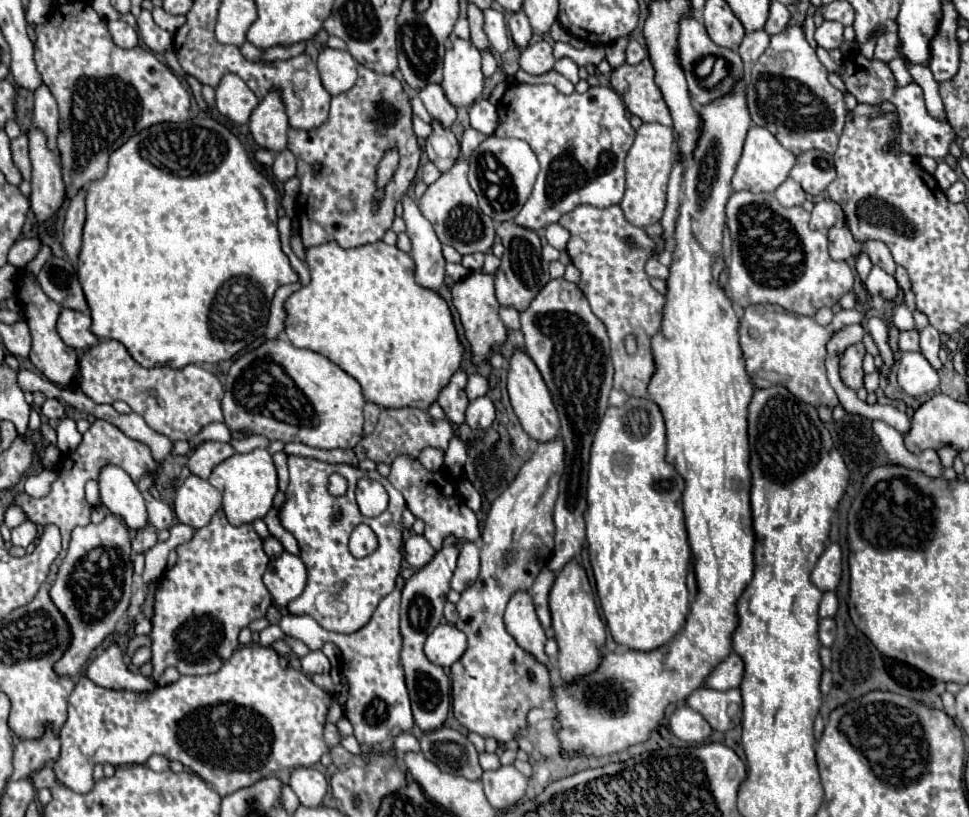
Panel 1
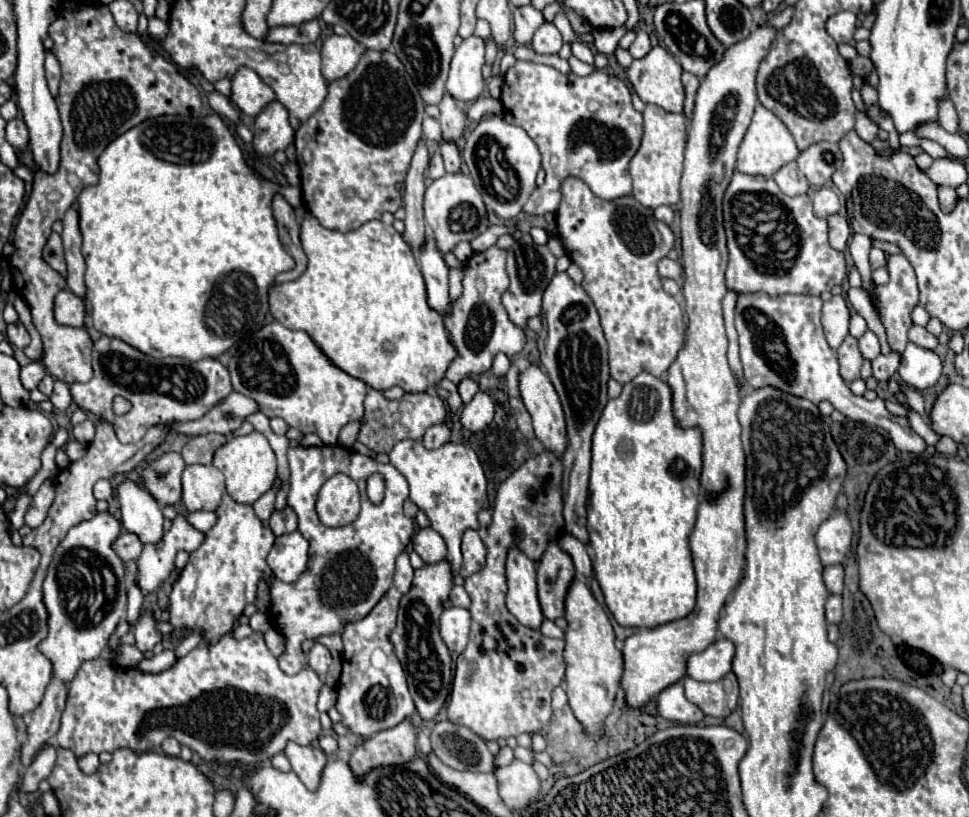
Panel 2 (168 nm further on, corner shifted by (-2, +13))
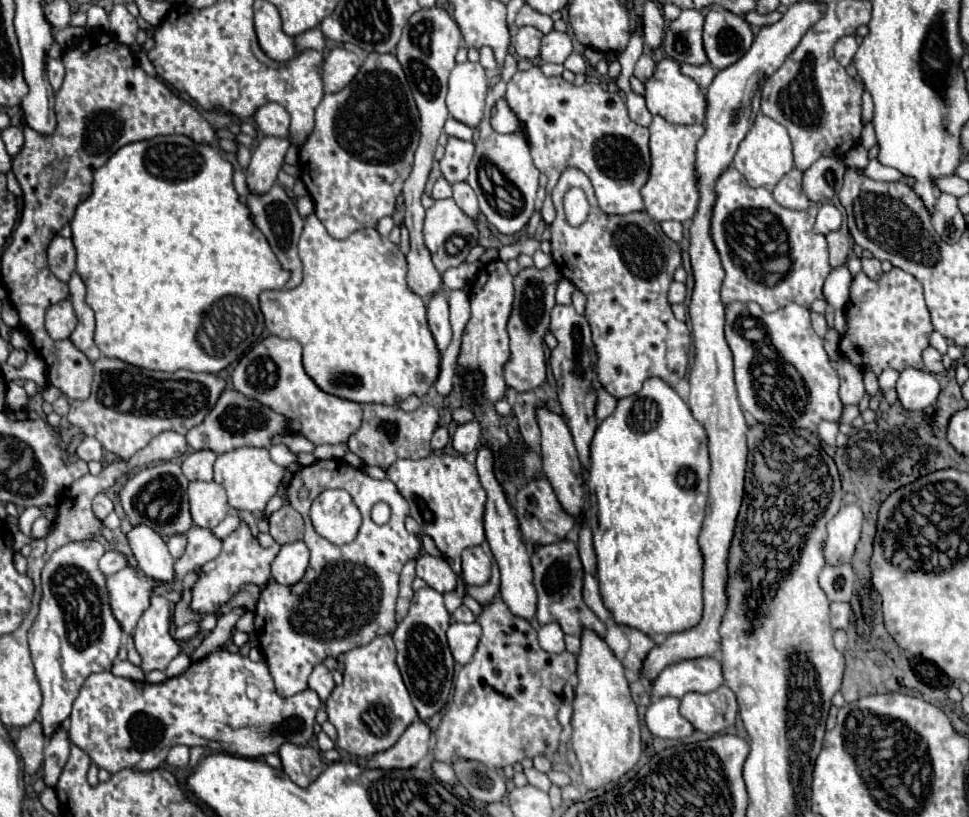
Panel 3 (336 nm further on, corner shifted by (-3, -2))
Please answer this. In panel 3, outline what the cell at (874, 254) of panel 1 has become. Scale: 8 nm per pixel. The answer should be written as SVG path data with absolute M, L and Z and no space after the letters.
M892 268L890 272L884 272L880 280L870 280L864 272L858 272L852 280L850 302L844 312L848 318L848 332L840 340L840 352L852 364L876 374L886 368L924 368L922 350L928 346L928 334L934 328L924 304L922 284L912 274Z

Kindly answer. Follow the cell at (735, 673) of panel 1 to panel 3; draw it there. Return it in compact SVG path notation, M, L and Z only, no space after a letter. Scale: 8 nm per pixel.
M716 658L682 660L664 668L652 684L652 696L682 698L686 692L714 692L724 684L722 664Z

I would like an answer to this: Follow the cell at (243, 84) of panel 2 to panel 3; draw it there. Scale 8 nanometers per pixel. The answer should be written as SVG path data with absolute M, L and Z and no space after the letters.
M268 102L264 106L260 106L254 112L254 122L258 132L262 132L264 136L286 136L288 138L288 124L290 124L290 116L288 112L276 104L276 102Z

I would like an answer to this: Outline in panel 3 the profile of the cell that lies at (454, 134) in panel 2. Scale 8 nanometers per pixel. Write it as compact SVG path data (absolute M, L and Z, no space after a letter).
M452 136L448 138L444 158L440 160L440 170L450 184L466 180L472 154L474 154L474 144L472 142L452 138Z

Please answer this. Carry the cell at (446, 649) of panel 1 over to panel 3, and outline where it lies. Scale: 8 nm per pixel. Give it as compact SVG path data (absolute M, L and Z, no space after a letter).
M452 622L450 624L446 636L448 636L448 646L452 650L452 656L458 664L468 664L472 660L480 634L482 634L482 630L476 622L472 622L472 624Z

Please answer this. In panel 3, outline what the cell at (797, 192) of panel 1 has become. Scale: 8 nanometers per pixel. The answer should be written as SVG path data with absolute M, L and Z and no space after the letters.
M790 170L772 190L774 200L790 210L808 210L810 200L802 192L802 172L800 170Z

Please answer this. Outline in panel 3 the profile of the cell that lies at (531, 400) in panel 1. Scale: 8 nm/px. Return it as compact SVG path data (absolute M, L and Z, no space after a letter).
M546 406L538 408L536 412L538 416L538 426L542 430L542 460L544 460L544 474L548 478L548 482L552 484L560 504L564 506L564 510L568 514L572 514L574 518L580 516L582 508L584 508L584 478L582 478L582 466L572 442L572 434L564 422L564 418L552 410L548 410Z

